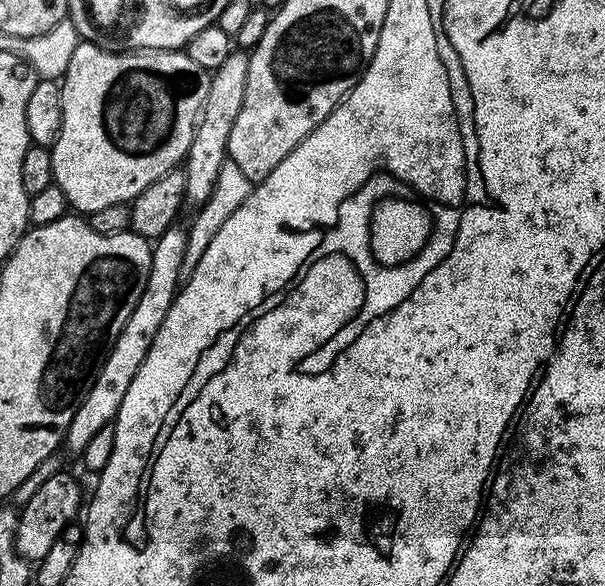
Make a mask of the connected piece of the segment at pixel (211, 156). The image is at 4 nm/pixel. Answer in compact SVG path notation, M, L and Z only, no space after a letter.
M234 50L226 58L226 62L222 62L222 66L211 69L206 98L202 102L196 121L194 138L190 142L187 156L182 161L185 178L184 199L189 205L204 204L214 190L214 182L218 182L218 170L222 170L222 162L228 154L230 130L234 130L238 110L242 110L242 98L246 94L246 74L250 70L248 58L247 51Z

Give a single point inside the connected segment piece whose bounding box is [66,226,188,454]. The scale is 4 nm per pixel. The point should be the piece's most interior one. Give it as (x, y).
(99, 406)

